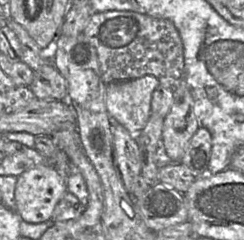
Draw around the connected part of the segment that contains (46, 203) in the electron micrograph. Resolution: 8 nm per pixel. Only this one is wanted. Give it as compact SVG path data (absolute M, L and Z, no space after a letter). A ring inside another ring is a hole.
M52 164L33 167L17 177L17 214L28 223L51 221L55 206L67 191L65 175Z

